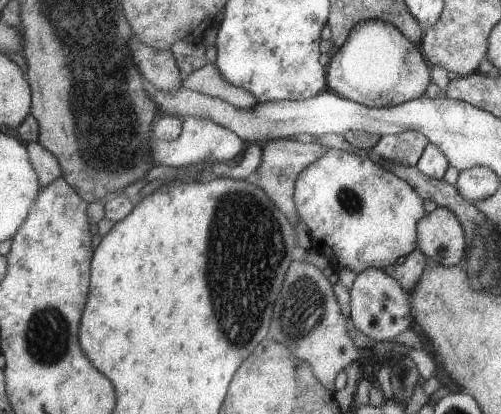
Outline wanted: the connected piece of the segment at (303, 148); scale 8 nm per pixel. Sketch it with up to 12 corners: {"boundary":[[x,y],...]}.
{"boundary":[[269,141],[257,185],[297,224],[296,178],[328,151],[316,141]]}

